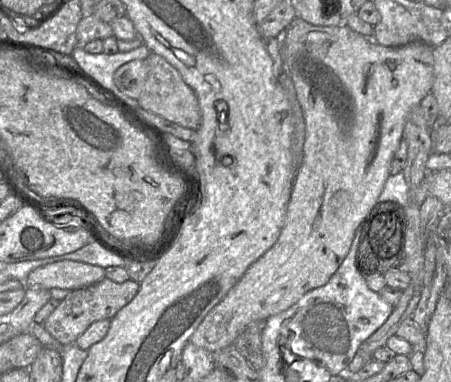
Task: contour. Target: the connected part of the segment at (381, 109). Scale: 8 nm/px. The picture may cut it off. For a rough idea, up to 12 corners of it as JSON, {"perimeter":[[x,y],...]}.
{"perimeter":[[294,18],[305,121],[275,244],[189,343],[325,285],[391,175],[433,48]]}

